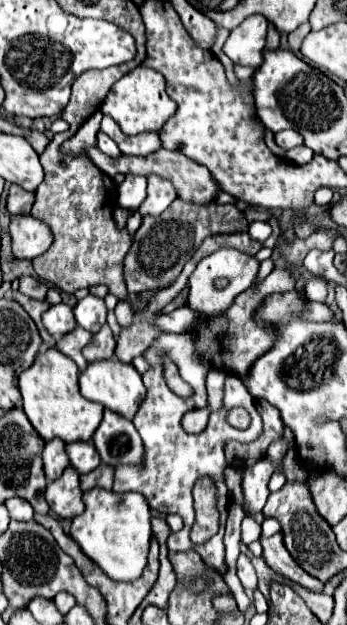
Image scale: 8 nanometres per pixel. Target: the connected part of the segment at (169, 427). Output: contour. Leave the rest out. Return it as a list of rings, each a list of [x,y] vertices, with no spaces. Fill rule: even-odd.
[[[160,334],[150,348],[164,348],[166,356],[178,366],[180,376],[194,386],[194,394],[188,398],[180,398],[176,396],[166,380],[164,380],[164,368],[162,368],[162,360],[158,352],[146,350],[144,358],[148,360],[150,368],[142,374],[144,384],[146,384],[146,398],[140,404],[140,410],[134,416],[134,426],[138,430],[138,434],[144,440],[144,448],[146,448],[146,460],[144,466],[116,466],[116,476],[114,476],[114,492],[140,492],[148,506],[162,512],[162,514],[178,514],[184,520],[184,528],[178,534],[172,534],[168,540],[168,548],[174,552],[180,550],[190,550],[190,540],[188,540],[188,532],[194,524],[194,508],[192,508],[192,486],[196,484],[196,480],[208,476],[214,484],[216,484],[216,508],[220,512],[220,530],[218,534],[214,534],[208,542],[204,544],[196,544],[192,546],[202,560],[206,562],[208,568],[216,570],[218,574],[224,574],[224,524],[226,524],[226,516],[228,516],[228,488],[224,486],[224,478],[222,478],[222,470],[226,468],[226,458],[224,458],[224,444],[230,440],[236,442],[254,442],[260,434],[262,434],[262,418],[254,406],[254,398],[250,396],[250,392],[246,390],[246,386],[240,380],[234,380],[234,384],[226,384],[226,396],[224,396],[224,408],[218,412],[210,414],[208,426],[204,432],[200,434],[188,434],[184,432],[180,418],[190,410],[206,408],[206,374],[212,368],[212,364],[208,360],[200,360],[194,354],[194,346],[196,346],[196,334]],[[234,406],[242,406],[242,408],[250,408],[250,416],[252,422],[246,430],[236,430],[226,422],[228,410],[232,410]]]

